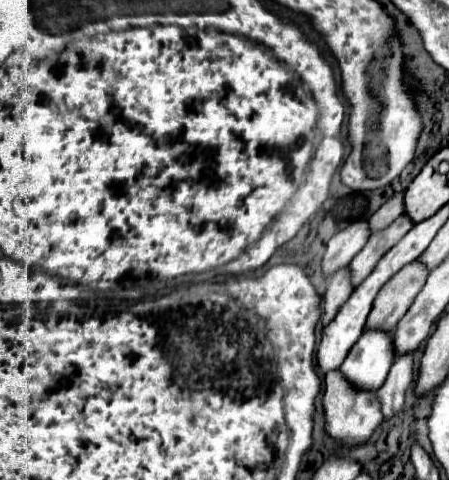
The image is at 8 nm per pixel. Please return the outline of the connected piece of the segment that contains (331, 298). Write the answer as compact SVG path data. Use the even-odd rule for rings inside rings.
M342 269L342 273L336 273L326 287L324 293L324 313L322 313L322 325L328 325L338 309L342 307L342 303L346 303L346 299L352 295L352 285L350 285L350 277L346 277L346 269Z

